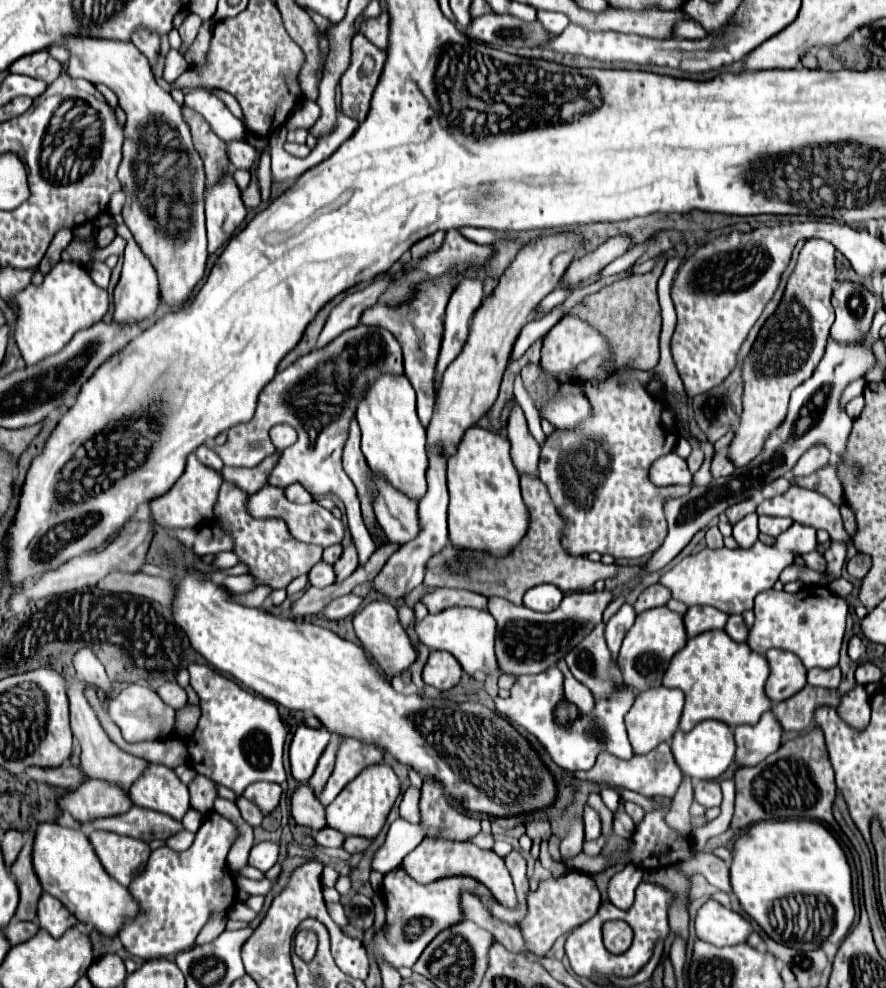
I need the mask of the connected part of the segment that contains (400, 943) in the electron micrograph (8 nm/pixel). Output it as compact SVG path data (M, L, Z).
M512 851L506 857L508 870L516 887L516 895L520 901L520 907L516 911L508 911L504 907L500 907L500 903L496 903L496 899L492 899L492 895L486 891L486 887L480 887L480 883L474 883L474 879L442 879L440 883L430 883L430 885L420 885L414 879L408 879L408 875L404 875L402 867L396 867L394 871L384 875L382 881L382 889L384 889L384 899L386 899L386 927L372 939L370 943L370 953L374 955L374 959L384 959L388 963L392 963L396 969L406 965L412 967L418 957L422 955L422 951L428 947L428 943L444 929L458 925L464 921L464 909L462 909L462 893L468 891L476 897L480 897L480 901L484 901L484 907L490 911L492 917L496 917L502 923L508 925L520 925L520 921L526 915L526 893L528 889L528 879L526 879L526 861L520 853Z

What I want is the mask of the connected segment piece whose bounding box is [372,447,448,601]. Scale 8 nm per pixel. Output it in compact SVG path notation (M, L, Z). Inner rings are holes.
M430 447L428 449L428 471L426 471L426 479L428 479L428 493L424 495L424 499L418 505L420 511L420 535L406 543L404 547L400 547L400 551L396 551L386 567L376 575L372 587L386 595L392 601L404 599L414 587L418 587L424 579L424 567L426 561L440 551L440 547L444 547L448 543L448 525L446 525L446 507L448 507L448 489L446 489L446 453L440 447Z

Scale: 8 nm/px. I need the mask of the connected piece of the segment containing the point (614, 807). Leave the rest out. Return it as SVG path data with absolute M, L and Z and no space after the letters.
M603 790L601 792L601 798L605 805L612 813L616 813L618 811L620 795L617 792L607 792L608 790Z

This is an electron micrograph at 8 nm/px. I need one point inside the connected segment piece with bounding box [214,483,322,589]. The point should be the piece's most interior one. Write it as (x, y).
(273, 557)

